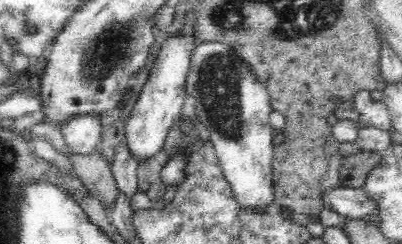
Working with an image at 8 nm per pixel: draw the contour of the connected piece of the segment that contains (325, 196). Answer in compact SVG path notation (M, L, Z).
M334 187L324 190L320 194L323 209L332 210L342 218L356 218L372 220L376 223L377 216L373 216L375 206L364 197L362 189Z

